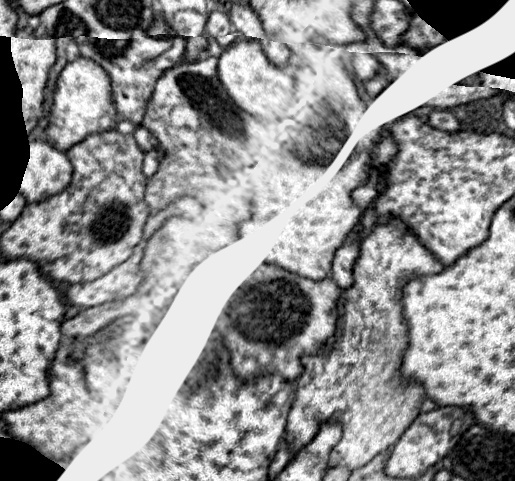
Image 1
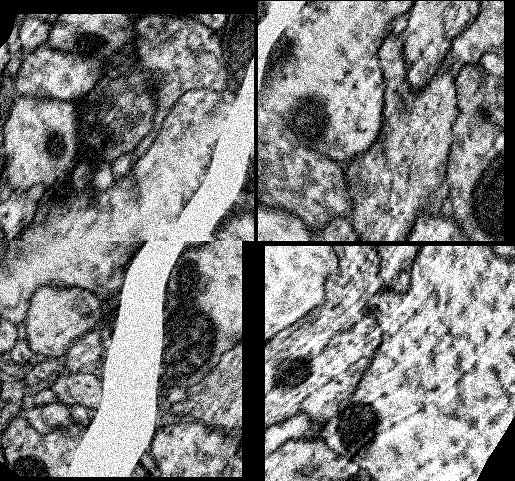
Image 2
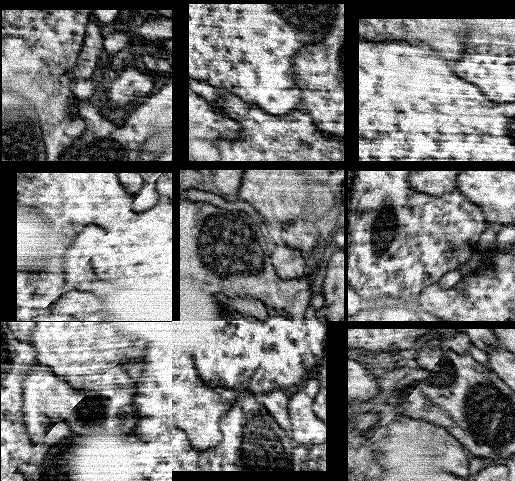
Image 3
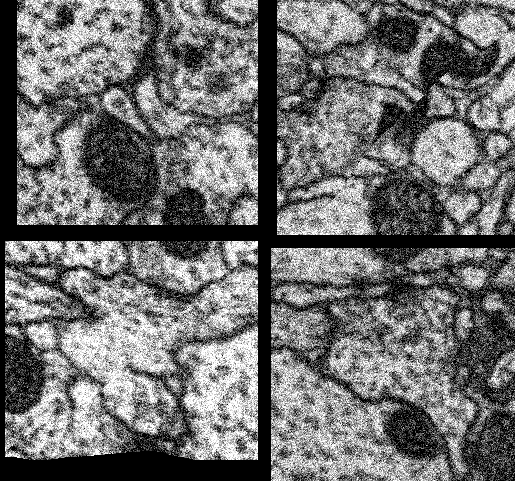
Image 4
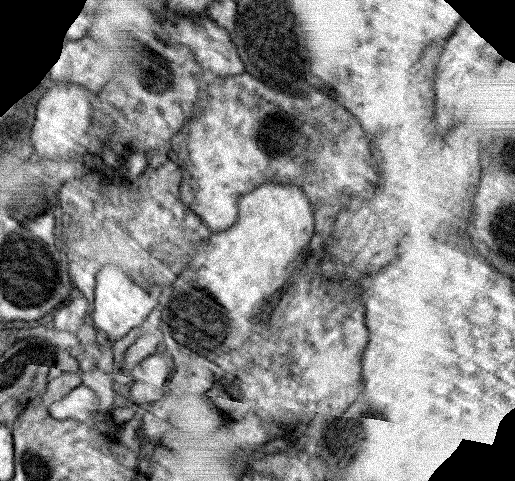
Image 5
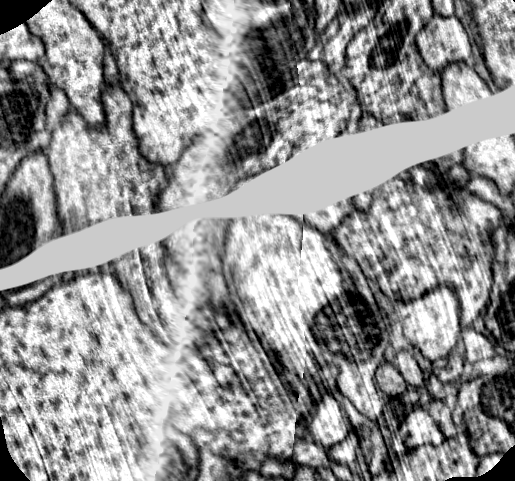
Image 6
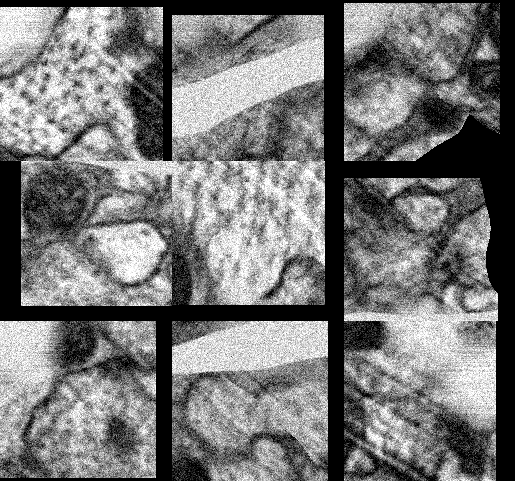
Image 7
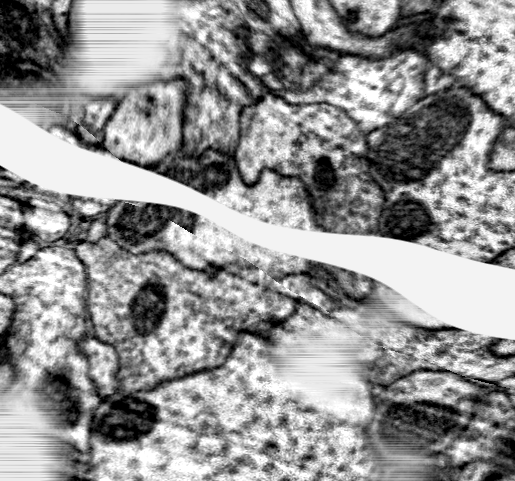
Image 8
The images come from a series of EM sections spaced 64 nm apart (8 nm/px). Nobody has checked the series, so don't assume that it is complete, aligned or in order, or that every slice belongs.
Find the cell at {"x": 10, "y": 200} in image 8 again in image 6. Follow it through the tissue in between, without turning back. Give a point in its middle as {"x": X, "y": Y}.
{"x": 418, "y": 428}

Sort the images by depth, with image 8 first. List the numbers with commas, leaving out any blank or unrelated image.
8, 2, 7, 5, 6, 3, 4, 1

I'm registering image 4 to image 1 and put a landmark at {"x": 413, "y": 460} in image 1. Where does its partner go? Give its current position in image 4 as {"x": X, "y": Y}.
{"x": 123, "y": 397}

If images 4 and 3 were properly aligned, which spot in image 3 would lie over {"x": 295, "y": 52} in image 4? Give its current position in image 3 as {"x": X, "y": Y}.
{"x": 474, "y": 223}

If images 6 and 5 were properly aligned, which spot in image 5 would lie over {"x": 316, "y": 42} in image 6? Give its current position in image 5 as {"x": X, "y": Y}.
{"x": 236, "y": 53}

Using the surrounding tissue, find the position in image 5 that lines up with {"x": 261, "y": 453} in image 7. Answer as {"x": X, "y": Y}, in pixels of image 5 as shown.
{"x": 223, "y": 208}

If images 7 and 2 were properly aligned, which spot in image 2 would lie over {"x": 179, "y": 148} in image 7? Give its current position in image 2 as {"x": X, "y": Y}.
{"x": 433, "y": 117}

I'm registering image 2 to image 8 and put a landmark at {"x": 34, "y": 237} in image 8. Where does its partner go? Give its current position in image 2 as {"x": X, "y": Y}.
{"x": 86, "y": 413}

